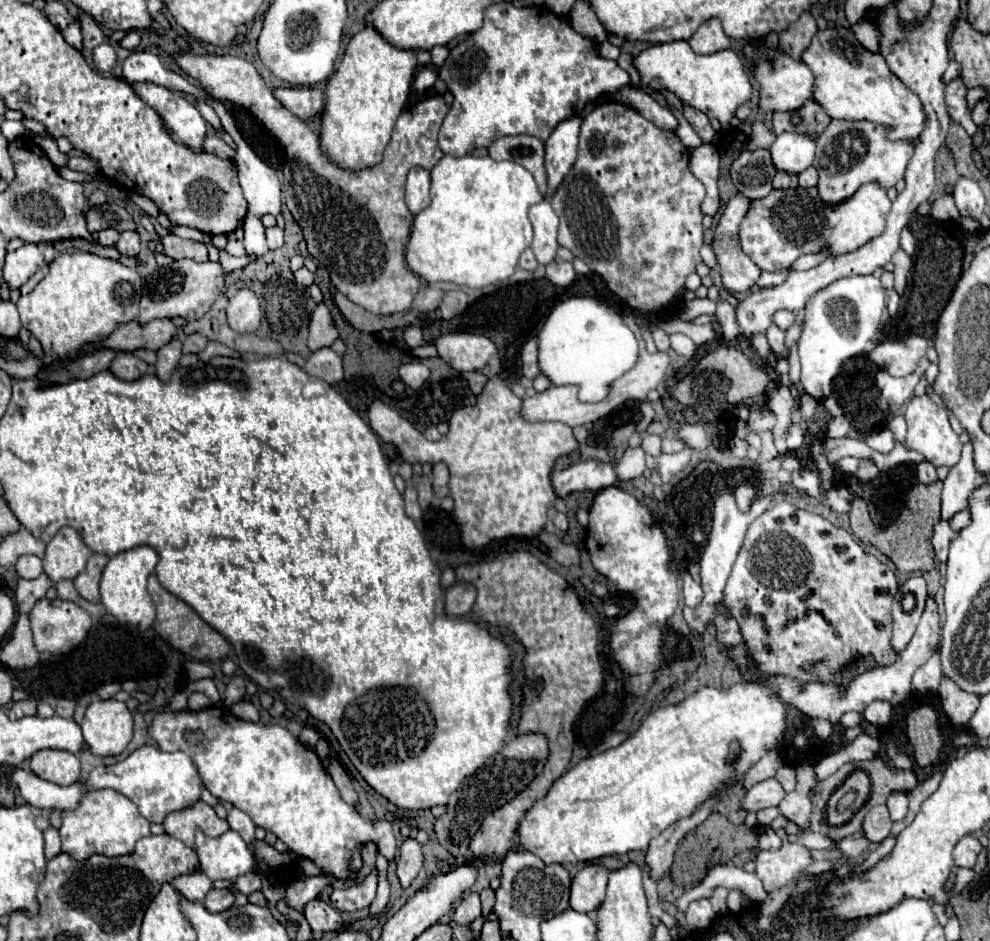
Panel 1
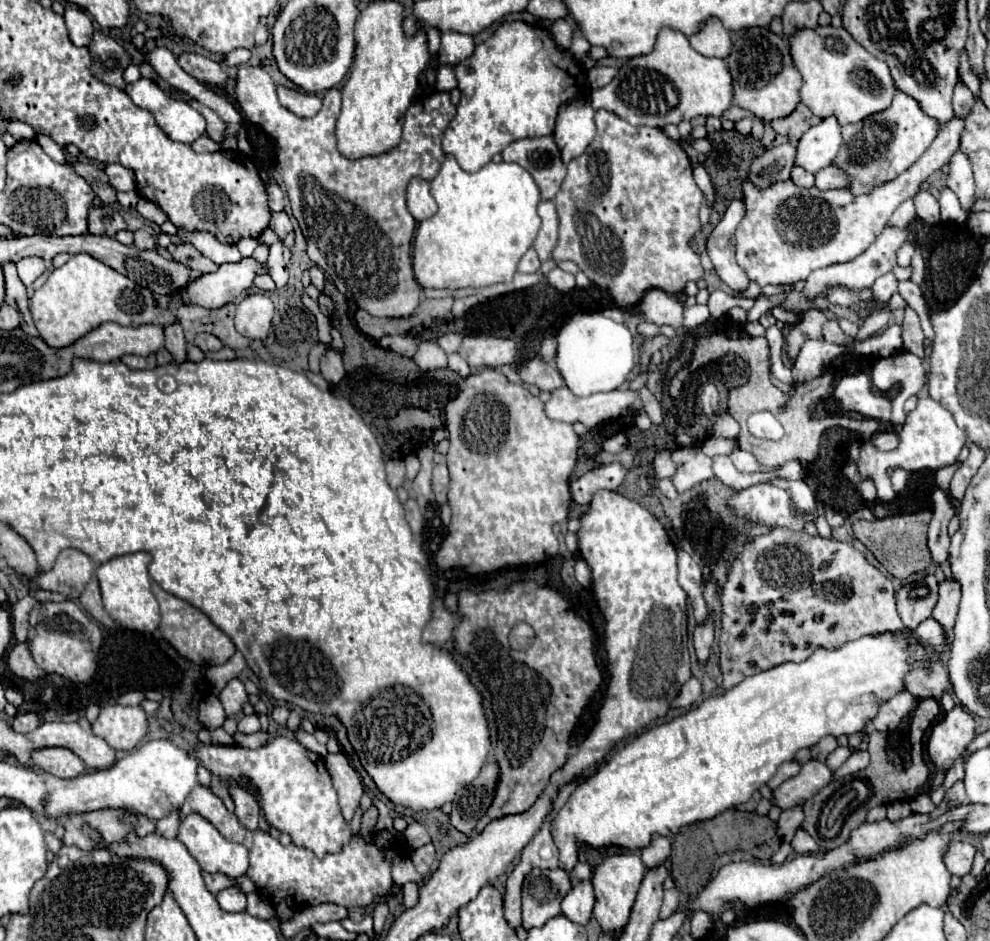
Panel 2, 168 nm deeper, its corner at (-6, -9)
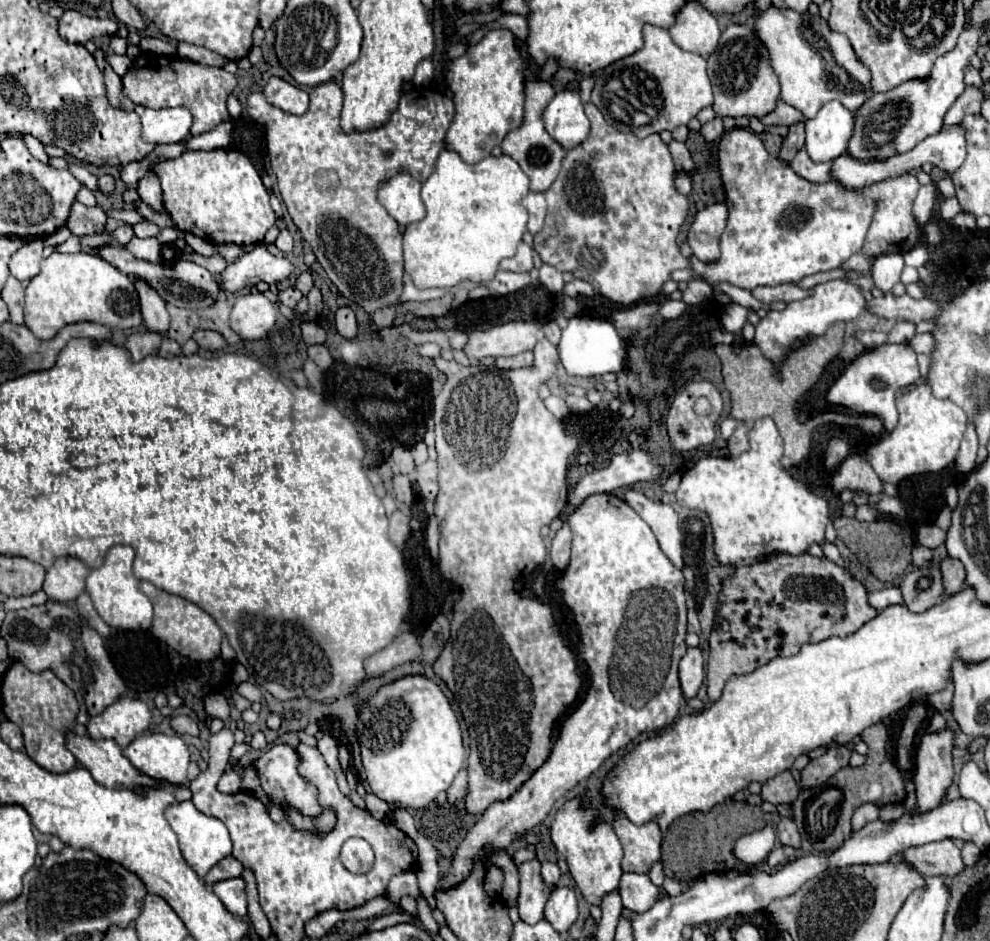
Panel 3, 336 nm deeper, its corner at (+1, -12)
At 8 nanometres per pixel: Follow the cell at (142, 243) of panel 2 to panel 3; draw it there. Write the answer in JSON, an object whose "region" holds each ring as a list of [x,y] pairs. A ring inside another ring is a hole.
{"region":[[[141,220],[139,224],[133,226],[133,230],[135,230],[135,236],[139,236],[139,238],[149,238],[149,236],[157,236],[159,234],[159,226],[149,222],[149,220]]]}

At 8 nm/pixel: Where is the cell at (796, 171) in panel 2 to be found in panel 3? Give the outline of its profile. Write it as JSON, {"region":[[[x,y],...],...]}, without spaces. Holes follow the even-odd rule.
{"region":[[[801,148],[791,160],[793,170],[809,182],[829,182],[831,180],[831,162],[813,162],[805,148]]]}

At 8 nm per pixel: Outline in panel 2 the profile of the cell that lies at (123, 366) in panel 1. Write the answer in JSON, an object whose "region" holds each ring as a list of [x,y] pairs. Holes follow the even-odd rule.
{"region":[[[124,355],[120,359],[124,365],[128,365],[134,371],[144,371],[144,369],[154,369],[156,367],[156,357],[140,357],[140,355]]]}

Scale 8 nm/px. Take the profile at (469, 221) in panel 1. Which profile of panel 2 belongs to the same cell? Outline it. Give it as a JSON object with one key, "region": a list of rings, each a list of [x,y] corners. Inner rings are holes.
{"region":[[[452,155],[446,157],[442,169],[432,179],[430,193],[438,203],[436,215],[418,223],[414,237],[414,275],[422,287],[434,289],[464,289],[479,290],[496,283],[510,283],[516,277],[518,263],[522,255],[532,247],[538,231],[540,217],[536,207],[540,203],[540,189],[532,175],[516,163],[488,163],[476,173],[466,173],[460,169]]]}

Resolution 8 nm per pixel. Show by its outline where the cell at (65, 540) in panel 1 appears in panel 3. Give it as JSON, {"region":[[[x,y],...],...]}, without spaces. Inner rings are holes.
{"region":[[[71,556],[57,558],[55,564],[47,570],[43,592],[49,596],[49,600],[73,602],[85,590],[87,576],[89,568],[81,560]]]}

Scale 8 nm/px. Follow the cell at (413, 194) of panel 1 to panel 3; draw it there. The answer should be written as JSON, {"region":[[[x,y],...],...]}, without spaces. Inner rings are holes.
{"region":[[[401,170],[381,182],[377,190],[377,200],[403,228],[411,222],[419,222],[425,218],[425,204],[419,192],[421,182],[417,182],[409,172]]]}

